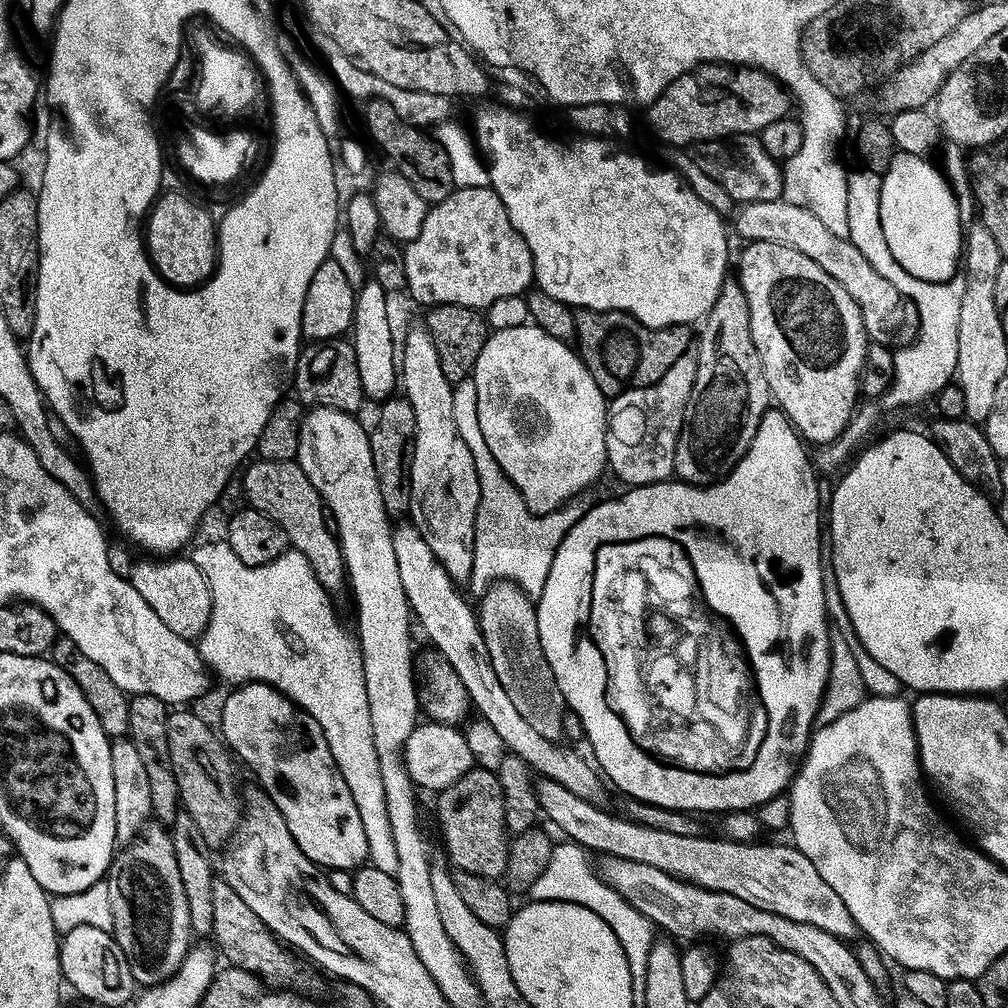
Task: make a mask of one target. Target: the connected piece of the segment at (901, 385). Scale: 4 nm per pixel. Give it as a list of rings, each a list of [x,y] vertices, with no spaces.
[[[865,168],[851,169],[847,176],[847,237],[857,246],[872,269],[890,282],[901,297],[916,304],[917,335],[909,345],[899,347],[894,353],[893,381],[882,398],[890,408],[914,404],[928,394],[937,395],[955,377],[958,362],[958,325],[963,292],[962,275],[957,274],[943,284],[931,284],[914,278],[898,266],[882,234],[879,220],[881,182],[883,177]]]

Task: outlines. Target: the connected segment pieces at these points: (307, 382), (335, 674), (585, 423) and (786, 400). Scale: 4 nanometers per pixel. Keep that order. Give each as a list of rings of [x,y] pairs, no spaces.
[[[344,338],[305,343],[301,347],[300,357],[296,360],[295,384],[295,399],[304,406],[356,414],[359,413],[359,408],[366,404],[366,397],[360,391],[360,379],[356,377],[354,350],[351,343]]]
[[[227,542],[200,544],[190,558],[206,578],[212,595],[212,613],[204,633],[198,640],[198,651],[213,677],[221,676],[228,686],[241,684],[269,684],[293,704],[310,714],[326,734],[330,754],[346,778],[346,786],[358,806],[362,827],[366,830],[366,846],[371,867],[395,873],[398,850],[394,848],[394,834],[390,832],[390,818],[386,814],[386,790],[382,790],[382,774],[374,734],[370,726],[370,706],[366,698],[366,678],[360,657],[357,637],[340,625],[336,617],[333,597],[318,582],[310,562],[300,552],[286,550],[278,558],[262,566],[246,566],[238,562]]]
[[[527,322],[524,325],[514,326],[513,329],[498,329],[493,331],[484,341],[481,353],[478,354],[475,368],[470,373],[470,378],[478,390],[478,426],[482,426],[482,438],[486,438],[486,446],[490,446],[490,454],[494,454],[494,462],[502,466],[506,478],[514,482],[514,486],[522,494],[526,506],[538,516],[545,516],[548,512],[555,512],[564,507],[569,500],[575,500],[581,495],[583,488],[588,488],[603,472],[606,472],[608,462],[608,451],[606,450],[606,435],[608,430],[608,405],[609,401],[598,390],[598,382],[590,374],[575,351],[568,349],[569,345],[563,340],[551,337],[538,325]]]
[[[753,240],[740,252],[738,283],[750,308],[750,330],[762,358],[762,370],[775,407],[783,412],[809,445],[823,446],[837,440],[857,411],[861,399],[861,373],[869,346],[860,307],[822,266],[785,244]]]

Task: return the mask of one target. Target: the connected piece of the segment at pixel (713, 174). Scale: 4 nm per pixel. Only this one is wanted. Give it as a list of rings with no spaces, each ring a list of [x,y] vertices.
[[[749,134],[722,140],[709,140],[699,149],[698,163],[702,174],[706,174],[730,194],[734,202],[770,202],[781,199],[784,186],[781,165],[762,146],[759,135]]]

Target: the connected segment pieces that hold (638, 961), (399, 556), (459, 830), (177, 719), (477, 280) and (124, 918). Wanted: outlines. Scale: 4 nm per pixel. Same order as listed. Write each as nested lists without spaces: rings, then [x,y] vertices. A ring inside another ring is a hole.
[[[571,842],[557,843],[551,852],[550,861],[544,872],[536,879],[529,890],[529,897],[536,902],[562,901],[580,904],[583,908],[593,910],[614,930],[614,938],[618,938],[618,946],[622,946],[622,954],[626,954],[626,966],[630,966],[633,974],[642,974],[646,970],[646,960],[650,958],[652,945],[657,943],[658,932],[651,920],[645,918],[630,902],[622,898],[611,886],[592,870],[587,858],[587,851]]]
[[[410,522],[397,523],[392,529],[392,542],[394,559],[398,562],[398,579],[402,581],[402,590],[406,590],[408,606],[415,623],[419,631],[421,628],[432,639],[431,647],[444,656],[450,666],[454,666],[454,674],[462,678],[462,686],[466,686],[471,707],[480,711],[477,712],[479,719],[489,723],[502,738],[507,751],[526,761],[533,773],[545,780],[562,782],[570,794],[578,794],[578,798],[599,805],[604,796],[605,784],[601,773],[591,763],[588,765],[578,753],[563,748],[563,743],[542,738],[542,734],[536,733],[526,723],[526,718],[518,714],[506,690],[502,690],[502,682],[498,682],[494,666],[490,666],[490,654],[480,633],[480,621],[473,605],[471,608],[463,596],[452,589],[455,588],[453,581],[449,580],[444,567],[434,558],[430,546],[426,546],[422,534],[418,534]]]
[[[474,766],[462,774],[458,782],[443,788],[435,800],[436,820],[440,823],[440,836],[444,839],[451,867],[484,876],[487,880],[503,877],[510,833],[504,827],[504,799],[499,775],[490,769]]]
[[[188,710],[169,711],[166,718],[166,742],[170,745],[170,766],[174,770],[174,778],[180,787],[180,806],[183,811],[194,818],[202,838],[208,843],[209,849],[220,850],[228,843],[233,830],[240,822],[242,815],[242,796],[236,793],[236,788],[228,784],[225,788],[204,788],[212,771],[219,766],[222,740],[217,729],[212,728],[196,712]]]
[[[491,186],[457,188],[442,202],[431,205],[418,236],[403,245],[406,291],[417,305],[453,304],[487,310],[500,298],[524,296],[533,287],[532,255],[523,238],[514,230],[502,206],[502,198]]]
[[[159,822],[145,823],[139,834],[113,855],[106,883],[110,894],[112,937],[118,942],[122,954],[126,954],[126,962],[130,962],[130,974],[140,986],[163,984],[176,973],[178,966],[182,966],[194,940],[190,910],[186,907],[186,890],[182,887],[182,873],[178,870],[178,858],[174,858],[171,831]]]

